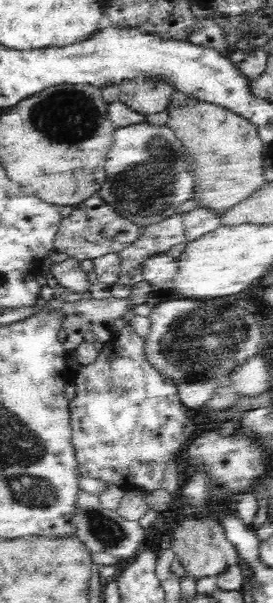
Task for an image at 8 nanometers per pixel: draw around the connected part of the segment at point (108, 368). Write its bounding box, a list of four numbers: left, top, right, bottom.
[69,323,196,493]

